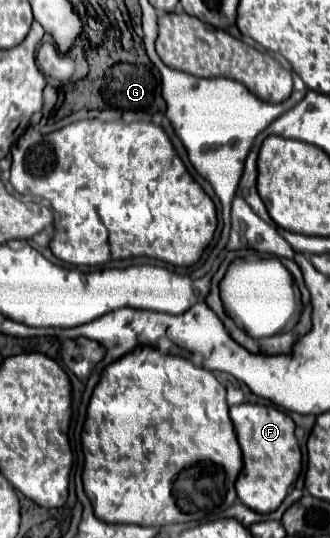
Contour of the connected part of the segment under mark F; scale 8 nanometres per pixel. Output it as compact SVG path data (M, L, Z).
M254 403L232 405L230 419L234 423L238 443L244 455L244 467L236 479L238 499L258 513L276 511L288 495L288 487L296 481L302 467L302 453L294 435L294 421L276 407L264 407Z

